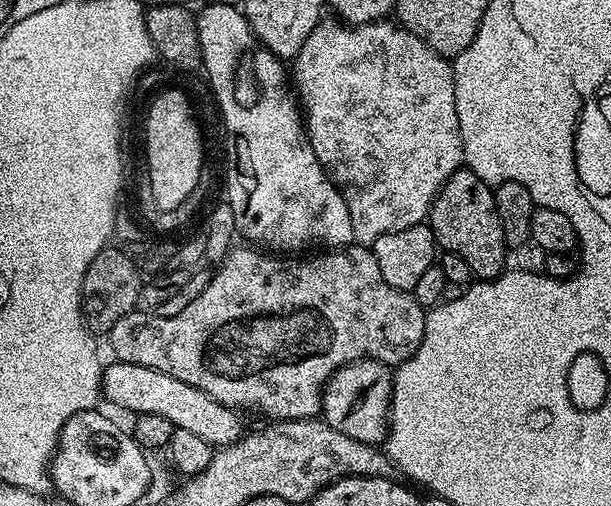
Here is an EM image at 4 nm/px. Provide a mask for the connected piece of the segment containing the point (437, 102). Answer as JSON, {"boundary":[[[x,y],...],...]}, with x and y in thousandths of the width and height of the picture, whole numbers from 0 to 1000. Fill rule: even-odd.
{"boundary":[[[525,40],[514,63],[501,71],[501,87],[476,117],[475,154],[501,235],[514,308],[520,308],[530,338],[563,385],[578,472],[607,482],[632,458],[689,445],[727,358],[755,334],[759,287],[746,219],[740,123],[646,42],[601,43],[591,51],[542,42]]]}

